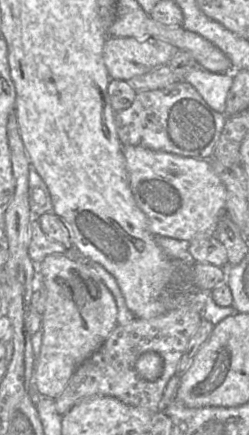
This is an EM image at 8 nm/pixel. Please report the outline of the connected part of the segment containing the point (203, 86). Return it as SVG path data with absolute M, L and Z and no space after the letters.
M196 65L184 77L216 112L224 113L226 97L233 84L233 73L213 73Z

